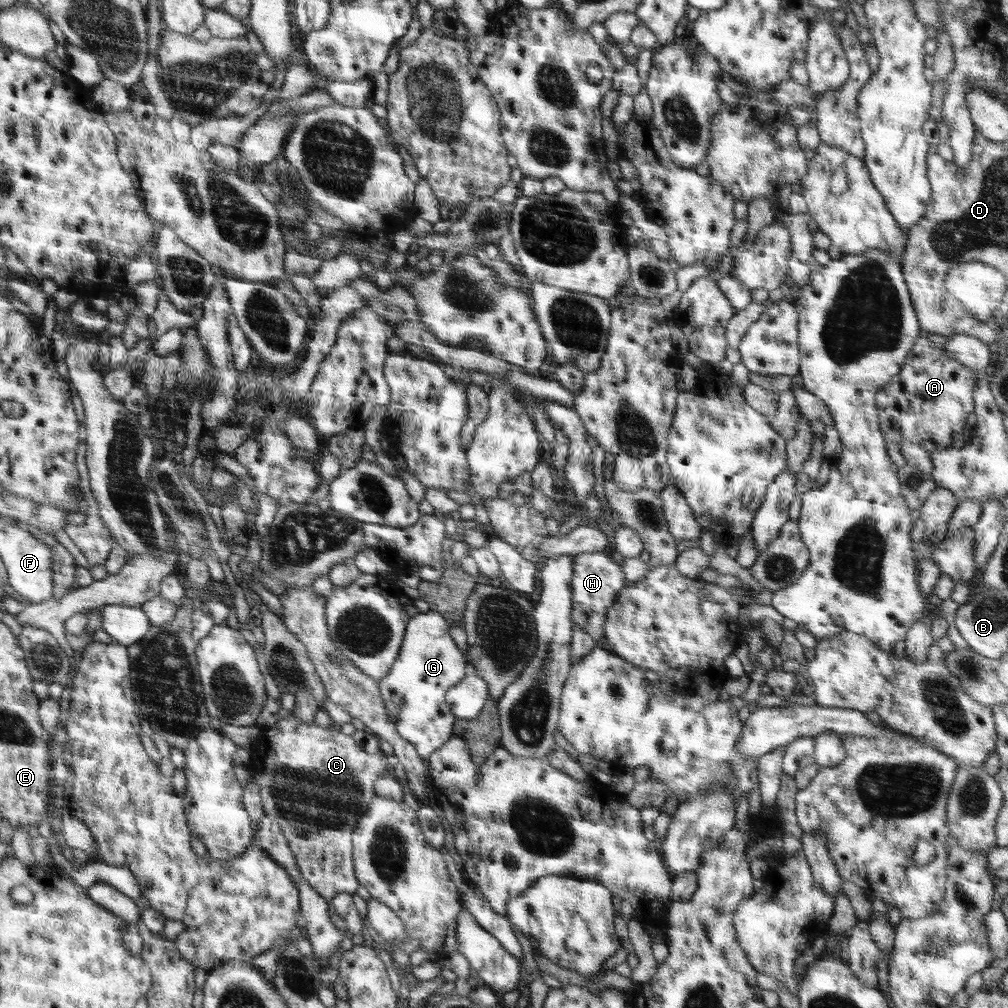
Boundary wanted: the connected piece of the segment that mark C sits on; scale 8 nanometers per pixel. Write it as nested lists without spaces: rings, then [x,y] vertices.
[[[292,713],[280,718],[273,729],[262,729],[251,752],[253,760],[247,769],[253,782],[259,786],[262,808],[278,824],[308,884],[327,900],[338,893],[356,893],[359,882],[354,872],[351,835],[356,822],[378,796],[376,782],[389,772],[386,757],[362,750],[352,736],[342,734],[337,727],[324,730],[315,723],[300,722]]]

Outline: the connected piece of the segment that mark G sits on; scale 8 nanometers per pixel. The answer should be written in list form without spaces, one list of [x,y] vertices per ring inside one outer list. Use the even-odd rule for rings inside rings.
[[[430,609],[415,614],[406,625],[398,658],[379,681],[386,713],[400,737],[414,746],[419,758],[429,757],[453,736],[456,718],[445,702],[446,692],[468,674],[467,660],[449,633],[450,623]]]

